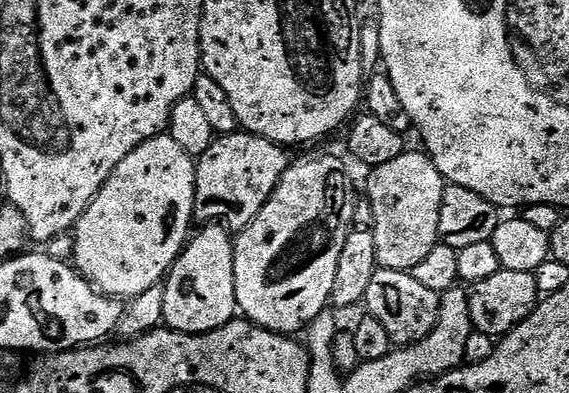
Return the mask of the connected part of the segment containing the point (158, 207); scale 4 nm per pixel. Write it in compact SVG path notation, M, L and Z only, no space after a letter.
M168 136L152 138L135 148L105 182L95 200L83 212L75 227L73 248L75 266L102 294L132 300L147 288L164 283L191 237L189 225L195 222L197 162Z

